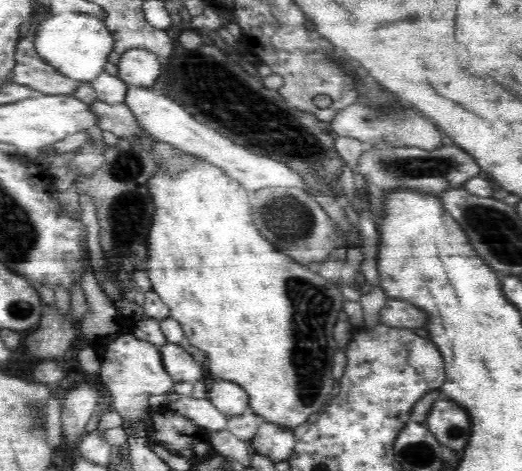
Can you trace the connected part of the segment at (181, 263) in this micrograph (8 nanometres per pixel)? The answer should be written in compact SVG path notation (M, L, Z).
M199 157L193 168L173 176L158 168L147 184L157 206L149 230L147 272L152 288L169 306L170 317L181 325L189 344L206 354L211 376L239 384L249 394L252 412L279 427L294 430L301 426L335 394L327 364L335 354L333 328L345 296L335 282L310 272L308 266L281 254L263 238L251 220L250 192L222 168Z

